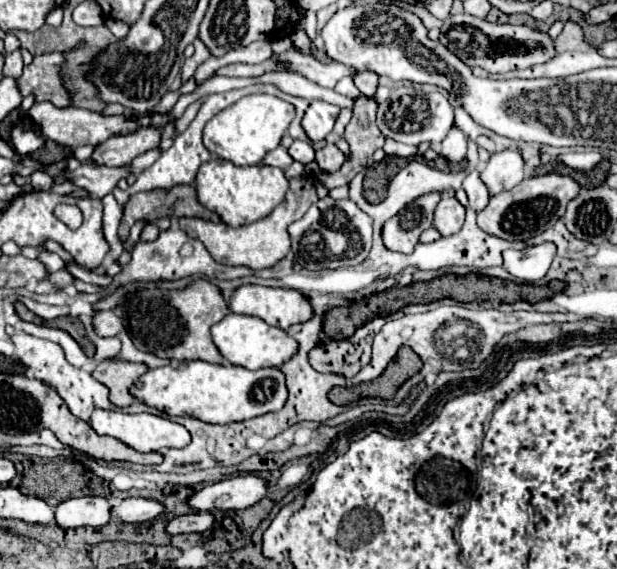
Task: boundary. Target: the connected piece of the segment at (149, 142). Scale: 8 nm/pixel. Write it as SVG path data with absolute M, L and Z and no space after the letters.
M137 127L133 133L127 135L113 135L103 141L91 159L97 163L105 163L109 167L129 165L137 155L143 155L149 149L155 149L161 141L161 129L157 127Z

